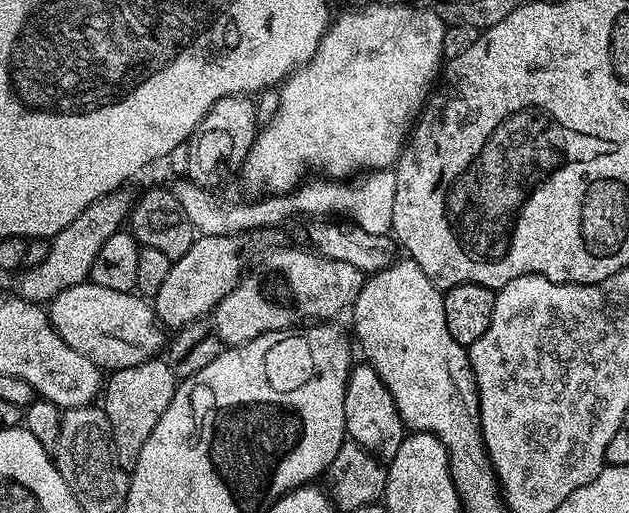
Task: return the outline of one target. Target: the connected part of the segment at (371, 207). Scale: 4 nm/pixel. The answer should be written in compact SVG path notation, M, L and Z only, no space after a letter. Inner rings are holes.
M393 168L366 171L357 179L350 179L345 183L338 179L322 179L317 185L316 182L307 180L297 191L266 195L263 196L264 199L258 201L236 203L215 202L205 186L200 186L187 177L178 177L173 181L170 190L183 208L184 215L192 223L195 232L206 237L238 237L241 232L272 227L300 213L307 213L307 218L310 219L318 219L323 215L330 219L345 219L347 222L362 225L364 231L389 234L392 223L392 199L396 199ZM358 179L359 181L354 181Z

